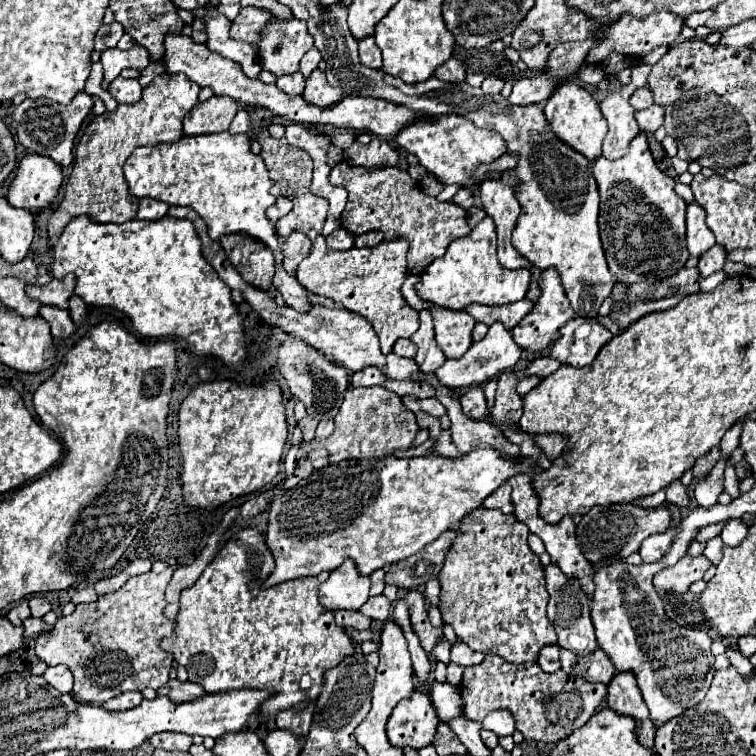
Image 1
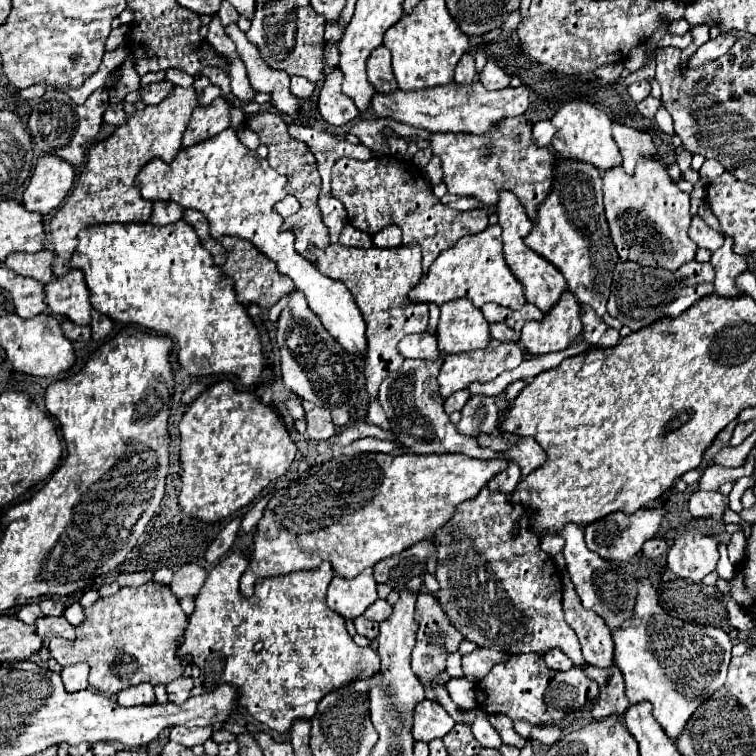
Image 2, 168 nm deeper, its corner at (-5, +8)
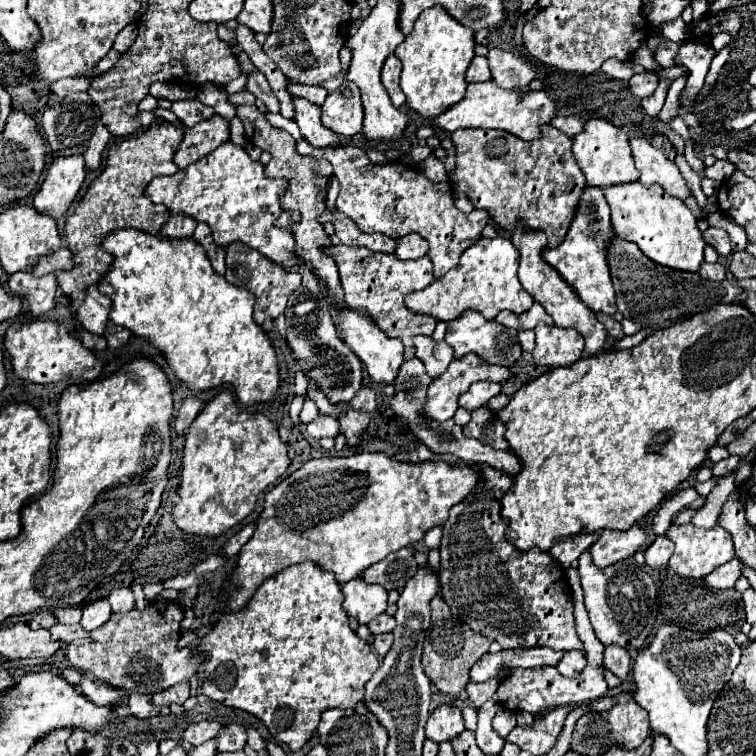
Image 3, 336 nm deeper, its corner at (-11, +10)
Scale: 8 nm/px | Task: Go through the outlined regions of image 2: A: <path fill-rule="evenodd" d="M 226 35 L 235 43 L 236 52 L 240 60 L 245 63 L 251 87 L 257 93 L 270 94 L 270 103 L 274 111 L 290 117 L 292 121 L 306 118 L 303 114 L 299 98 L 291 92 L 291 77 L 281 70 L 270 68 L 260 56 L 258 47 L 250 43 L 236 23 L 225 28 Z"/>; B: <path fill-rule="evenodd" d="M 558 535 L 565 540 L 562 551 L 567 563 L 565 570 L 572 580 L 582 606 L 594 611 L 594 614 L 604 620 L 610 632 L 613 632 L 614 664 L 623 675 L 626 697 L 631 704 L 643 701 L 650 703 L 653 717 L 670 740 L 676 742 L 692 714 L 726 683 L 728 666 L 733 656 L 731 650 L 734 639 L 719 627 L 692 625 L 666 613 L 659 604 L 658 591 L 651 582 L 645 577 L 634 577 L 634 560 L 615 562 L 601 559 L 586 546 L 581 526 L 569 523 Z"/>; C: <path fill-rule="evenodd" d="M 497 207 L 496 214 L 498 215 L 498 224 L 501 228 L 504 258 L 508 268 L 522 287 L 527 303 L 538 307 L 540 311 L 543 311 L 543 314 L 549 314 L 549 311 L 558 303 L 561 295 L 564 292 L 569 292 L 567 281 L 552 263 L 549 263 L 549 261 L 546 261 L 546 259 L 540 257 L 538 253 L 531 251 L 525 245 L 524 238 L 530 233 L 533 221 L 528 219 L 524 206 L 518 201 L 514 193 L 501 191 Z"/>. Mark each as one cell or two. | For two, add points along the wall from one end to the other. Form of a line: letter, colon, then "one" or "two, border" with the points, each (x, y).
A: one
B: two, border (638, 577), (636, 579), (637, 593), (634, 600), (633, 616), (612, 631)
C: one

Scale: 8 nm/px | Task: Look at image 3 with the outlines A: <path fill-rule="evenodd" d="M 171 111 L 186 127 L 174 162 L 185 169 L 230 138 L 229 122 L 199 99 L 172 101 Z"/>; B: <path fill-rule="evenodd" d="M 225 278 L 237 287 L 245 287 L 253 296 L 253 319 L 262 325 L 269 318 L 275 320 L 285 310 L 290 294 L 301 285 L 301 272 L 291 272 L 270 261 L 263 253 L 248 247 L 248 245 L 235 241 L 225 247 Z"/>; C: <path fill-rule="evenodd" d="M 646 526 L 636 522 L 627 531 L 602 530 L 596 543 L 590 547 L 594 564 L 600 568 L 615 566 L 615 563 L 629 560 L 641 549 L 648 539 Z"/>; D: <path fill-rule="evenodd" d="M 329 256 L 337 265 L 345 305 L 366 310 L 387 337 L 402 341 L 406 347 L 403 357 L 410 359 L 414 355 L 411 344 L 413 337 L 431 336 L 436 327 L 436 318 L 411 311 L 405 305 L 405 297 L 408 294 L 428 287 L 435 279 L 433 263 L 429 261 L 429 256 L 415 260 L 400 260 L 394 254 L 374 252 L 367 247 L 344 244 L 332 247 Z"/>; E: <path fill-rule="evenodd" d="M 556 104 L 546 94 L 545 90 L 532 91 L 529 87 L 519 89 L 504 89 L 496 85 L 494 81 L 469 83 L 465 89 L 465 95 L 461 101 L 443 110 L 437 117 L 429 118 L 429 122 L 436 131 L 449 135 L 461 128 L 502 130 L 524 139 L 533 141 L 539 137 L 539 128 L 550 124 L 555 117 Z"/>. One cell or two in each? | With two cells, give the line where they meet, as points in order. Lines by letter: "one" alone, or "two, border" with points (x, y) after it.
A: two, border (215, 115), (200, 120), (186, 128)
B: one
C: one
D: one
E: one

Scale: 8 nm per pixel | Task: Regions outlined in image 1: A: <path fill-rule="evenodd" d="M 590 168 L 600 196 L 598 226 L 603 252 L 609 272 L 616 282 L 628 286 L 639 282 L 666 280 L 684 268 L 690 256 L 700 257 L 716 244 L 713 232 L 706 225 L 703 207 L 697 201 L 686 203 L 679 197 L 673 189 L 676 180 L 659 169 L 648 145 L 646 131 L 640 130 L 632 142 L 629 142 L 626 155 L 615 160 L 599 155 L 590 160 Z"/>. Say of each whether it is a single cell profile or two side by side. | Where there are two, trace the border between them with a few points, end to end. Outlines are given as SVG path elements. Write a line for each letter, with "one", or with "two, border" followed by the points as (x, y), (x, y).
A: two, border (687, 203), (685, 207), (685, 246), (690, 255)

